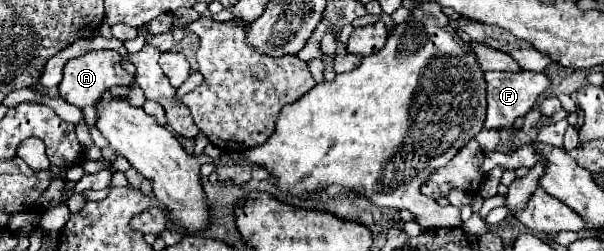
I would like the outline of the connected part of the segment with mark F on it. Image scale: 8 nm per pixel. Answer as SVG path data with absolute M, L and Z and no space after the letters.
M486 71L486 101L488 101L488 115L484 129L504 129L512 127L514 119L520 115L526 115L536 99L550 87L550 77L544 73L534 71L516 71L516 73L500 73L500 71Z

